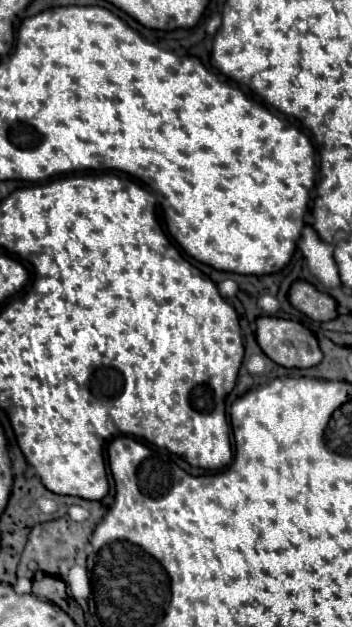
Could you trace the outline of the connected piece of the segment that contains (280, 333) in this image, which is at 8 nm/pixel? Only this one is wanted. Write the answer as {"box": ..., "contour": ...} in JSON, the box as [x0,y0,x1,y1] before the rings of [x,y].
{"box":[255,316,323,368],"contour":[[[261,316],[255,336],[265,356],[285,368],[311,368],[323,358],[315,336],[293,320]]]}

